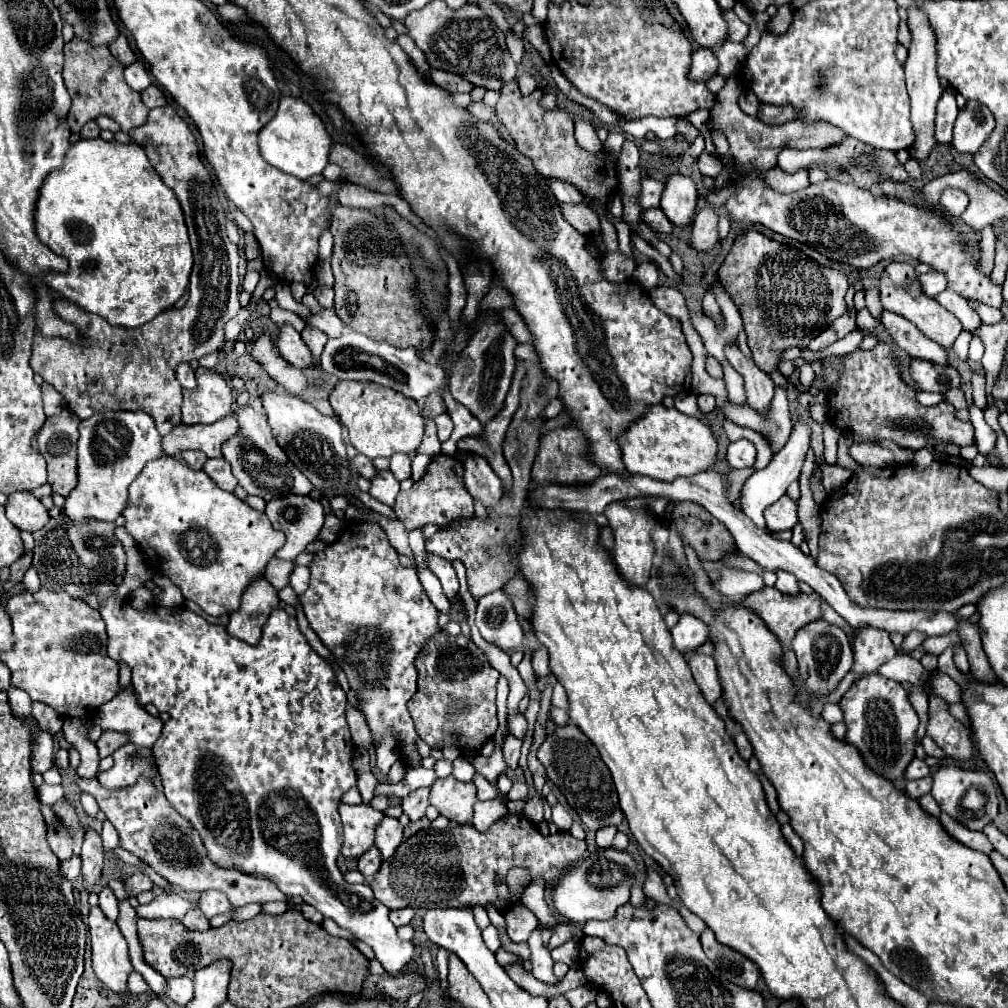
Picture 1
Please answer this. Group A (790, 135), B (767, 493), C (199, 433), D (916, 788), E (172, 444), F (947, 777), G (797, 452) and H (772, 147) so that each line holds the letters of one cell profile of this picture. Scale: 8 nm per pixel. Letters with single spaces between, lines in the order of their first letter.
A H
B G
C E
D
F

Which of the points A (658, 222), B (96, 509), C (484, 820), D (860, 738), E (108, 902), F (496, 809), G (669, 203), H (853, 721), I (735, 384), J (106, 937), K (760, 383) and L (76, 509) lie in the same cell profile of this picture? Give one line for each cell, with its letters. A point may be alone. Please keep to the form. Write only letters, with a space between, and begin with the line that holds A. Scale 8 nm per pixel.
A
B L
C F
D H
E
G
I
J
K

